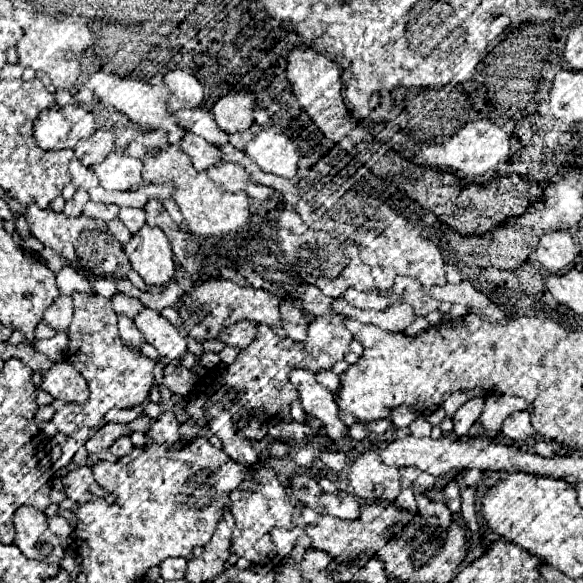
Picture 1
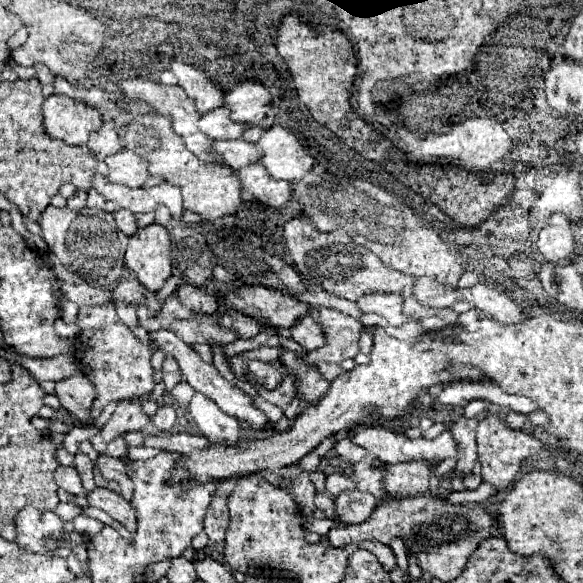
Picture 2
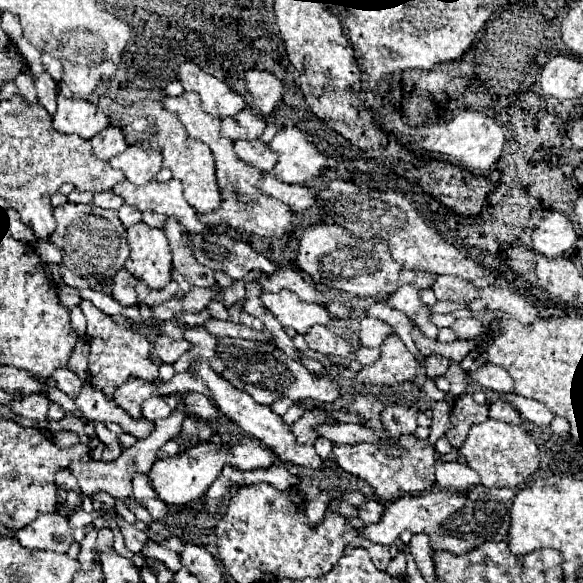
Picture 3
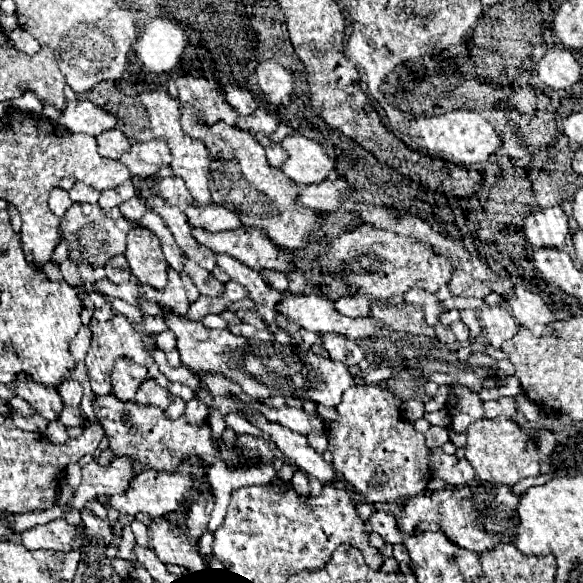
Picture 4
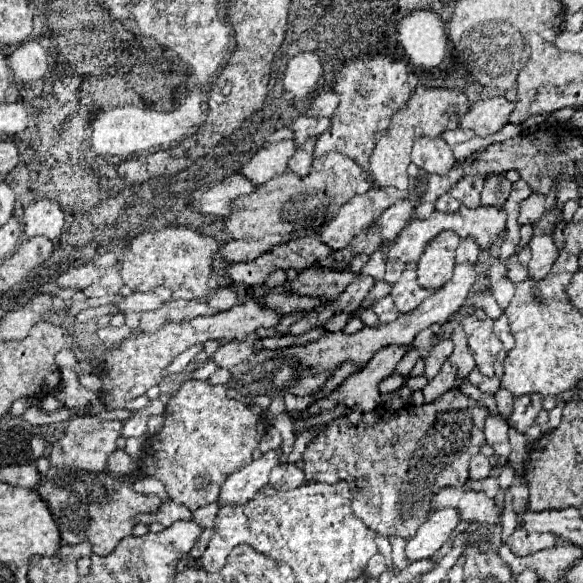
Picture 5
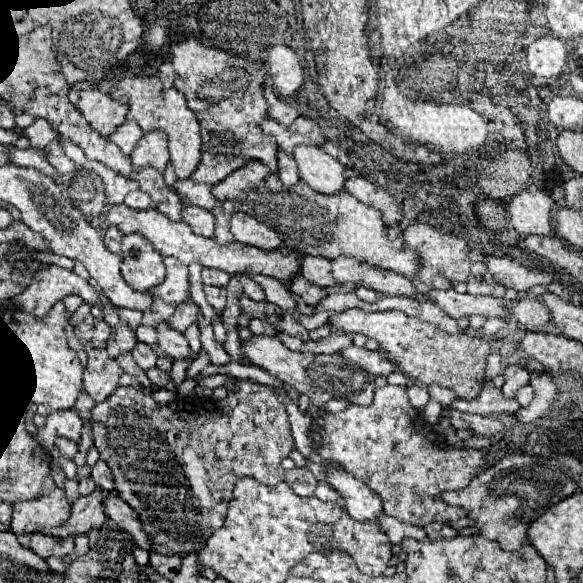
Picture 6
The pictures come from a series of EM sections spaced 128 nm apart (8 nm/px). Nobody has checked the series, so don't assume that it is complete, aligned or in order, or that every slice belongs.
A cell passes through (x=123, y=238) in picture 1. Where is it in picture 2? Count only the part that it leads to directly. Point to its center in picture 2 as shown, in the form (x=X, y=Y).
(x=127, y=221)

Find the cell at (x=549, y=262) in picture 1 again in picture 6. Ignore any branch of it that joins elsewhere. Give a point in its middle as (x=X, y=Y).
(x=529, y=212)

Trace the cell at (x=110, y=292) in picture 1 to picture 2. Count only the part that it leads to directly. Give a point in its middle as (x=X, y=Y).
(x=132, y=290)

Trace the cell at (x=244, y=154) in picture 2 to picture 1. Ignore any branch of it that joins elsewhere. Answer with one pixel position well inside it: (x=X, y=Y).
(x=203, y=155)

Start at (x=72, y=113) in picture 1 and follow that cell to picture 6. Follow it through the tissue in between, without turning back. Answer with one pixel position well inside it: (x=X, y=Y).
(x=106, y=115)

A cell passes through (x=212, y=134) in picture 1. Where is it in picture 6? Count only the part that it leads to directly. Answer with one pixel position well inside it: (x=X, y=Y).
(x=304, y=131)

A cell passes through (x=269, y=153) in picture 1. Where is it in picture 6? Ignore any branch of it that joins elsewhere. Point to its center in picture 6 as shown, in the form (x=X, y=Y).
(x=320, y=171)

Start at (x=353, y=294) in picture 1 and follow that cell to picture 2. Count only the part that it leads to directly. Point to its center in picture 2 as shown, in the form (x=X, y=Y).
(x=389, y=305)

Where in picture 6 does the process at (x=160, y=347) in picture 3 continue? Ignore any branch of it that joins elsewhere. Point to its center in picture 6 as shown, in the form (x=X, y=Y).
(x=145, y=334)

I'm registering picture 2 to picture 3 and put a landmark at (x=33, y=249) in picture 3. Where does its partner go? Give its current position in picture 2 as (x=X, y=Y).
(x=33, y=249)

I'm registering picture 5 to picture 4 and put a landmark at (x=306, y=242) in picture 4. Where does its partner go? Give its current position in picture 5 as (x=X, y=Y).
(x=276, y=242)

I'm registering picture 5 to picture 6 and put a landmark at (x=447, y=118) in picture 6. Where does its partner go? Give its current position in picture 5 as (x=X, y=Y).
(x=135, y=118)

